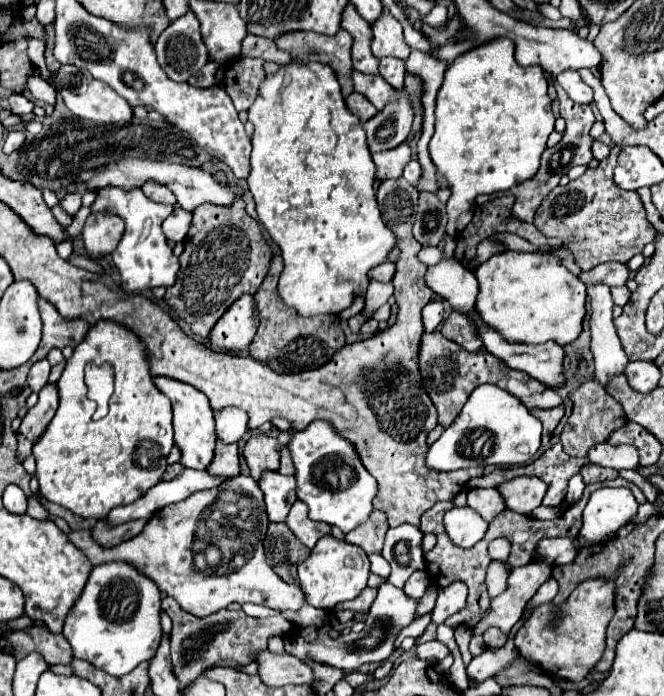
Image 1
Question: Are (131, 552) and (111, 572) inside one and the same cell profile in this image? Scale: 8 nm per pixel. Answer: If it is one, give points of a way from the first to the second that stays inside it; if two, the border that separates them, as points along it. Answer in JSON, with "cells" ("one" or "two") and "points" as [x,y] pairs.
{"cells":"two","points":[[93,568],[113,562],[129,563],[135,567],[135,570],[151,579],[161,592]]}

